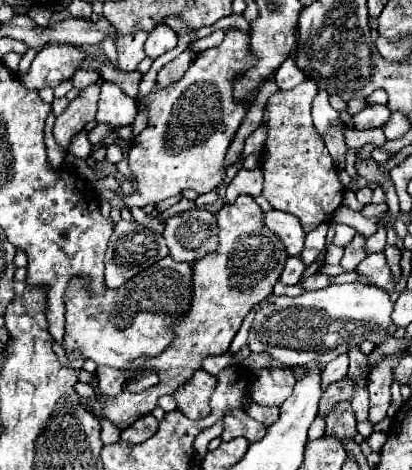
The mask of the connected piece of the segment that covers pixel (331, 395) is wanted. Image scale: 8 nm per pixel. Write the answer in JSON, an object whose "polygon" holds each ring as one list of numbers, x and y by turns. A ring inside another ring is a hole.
{"polygon":[[341,379,337,383,331,383,327,387,327,391,323,393,321,397,321,403,319,403,319,413,321,415,327,415,329,409,339,403,339,401,349,401,353,395,353,383,349,379]]}

